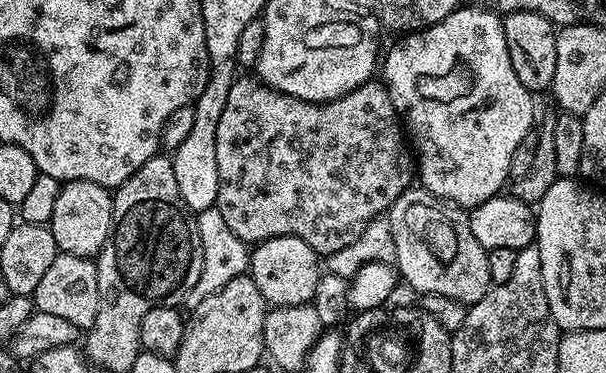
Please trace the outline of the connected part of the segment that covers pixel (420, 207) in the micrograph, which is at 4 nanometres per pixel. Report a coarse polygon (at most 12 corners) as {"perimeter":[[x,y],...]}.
{"perimeter":[[412,187],[386,214],[398,276],[465,306],[491,290],[468,210]]}

